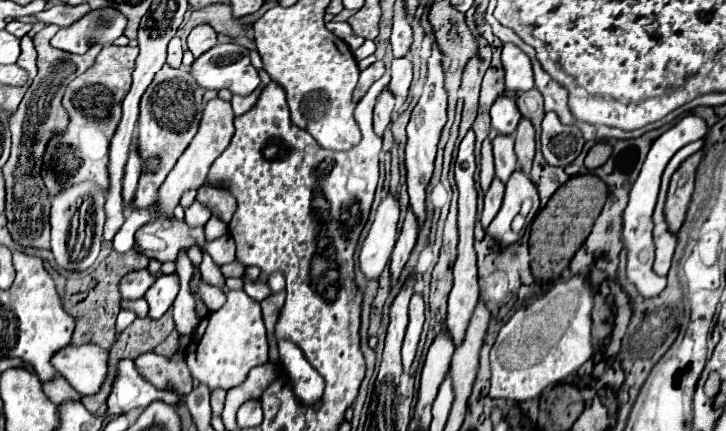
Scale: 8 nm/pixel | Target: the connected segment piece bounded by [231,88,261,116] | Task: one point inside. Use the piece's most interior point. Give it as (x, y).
(240, 105)

